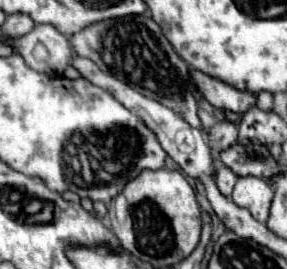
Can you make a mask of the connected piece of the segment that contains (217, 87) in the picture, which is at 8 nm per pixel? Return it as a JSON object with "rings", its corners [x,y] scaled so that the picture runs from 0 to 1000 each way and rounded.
{"rings":[[[666,260],[666,297],[686,320],[686,335],[756,401],[805,416],[854,416],[861,401],[889,394],[889,357],[875,342],[826,335],[805,312],[735,290],[693,260]]]}

